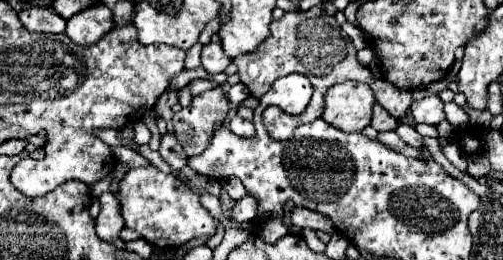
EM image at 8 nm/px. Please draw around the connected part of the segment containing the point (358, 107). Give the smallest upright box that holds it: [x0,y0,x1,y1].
[323,83,373,131]

